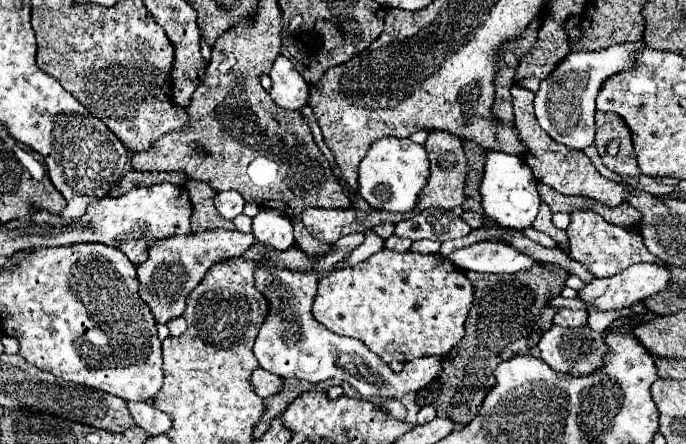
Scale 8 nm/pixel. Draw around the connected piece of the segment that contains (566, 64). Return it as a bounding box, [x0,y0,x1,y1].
[534,42,646,150]

